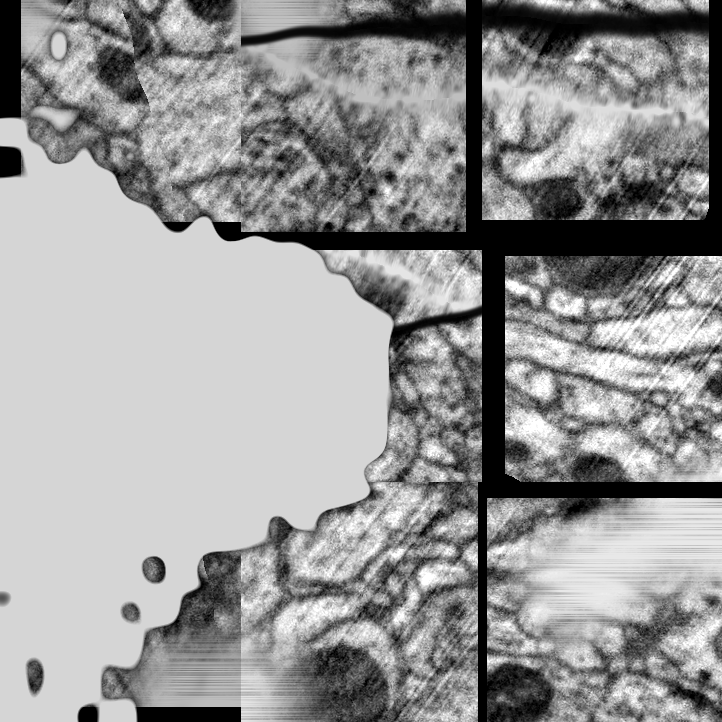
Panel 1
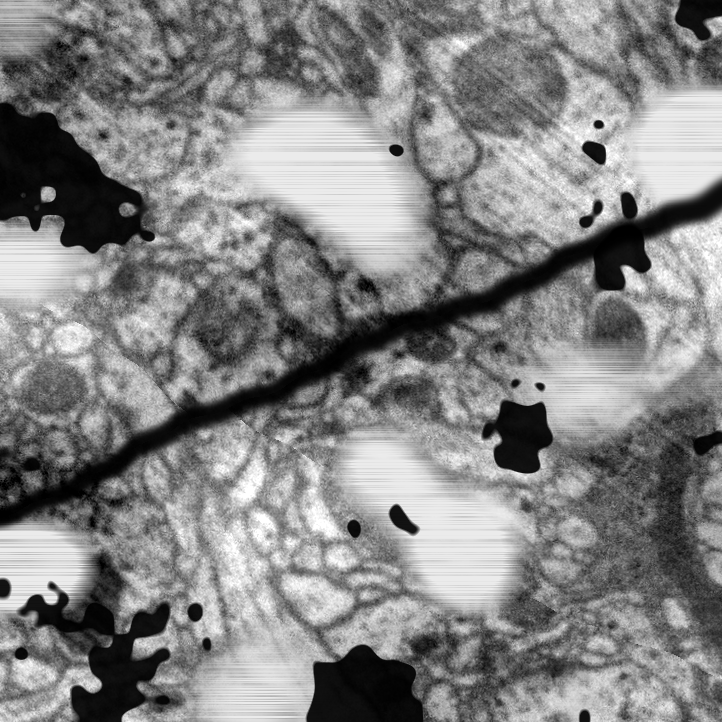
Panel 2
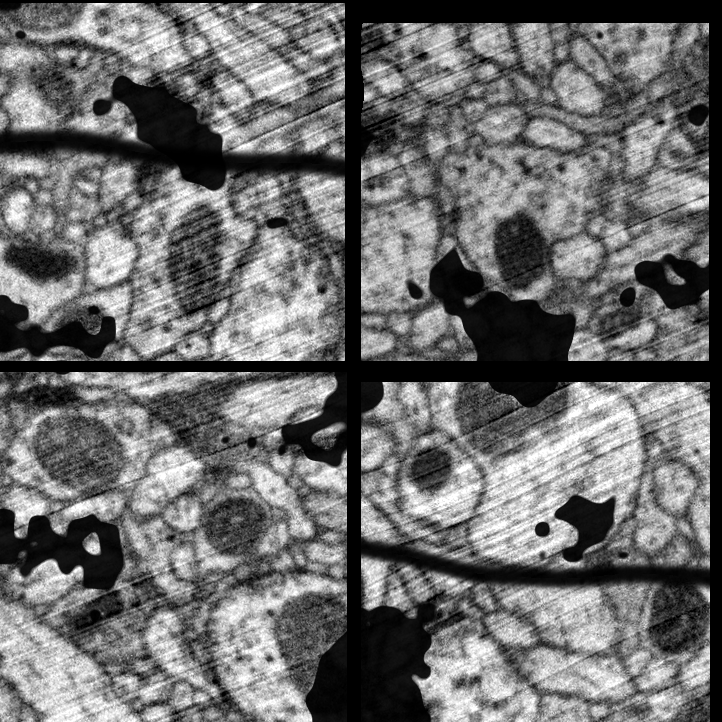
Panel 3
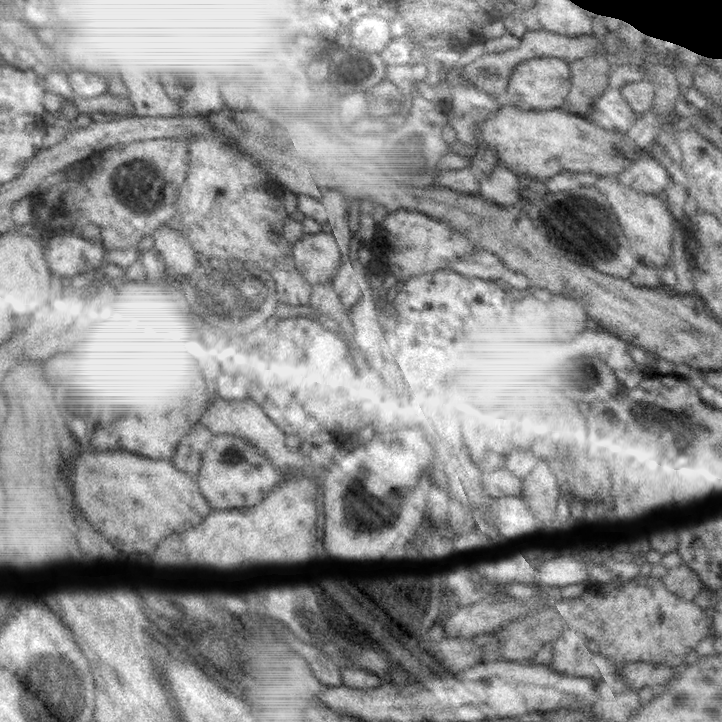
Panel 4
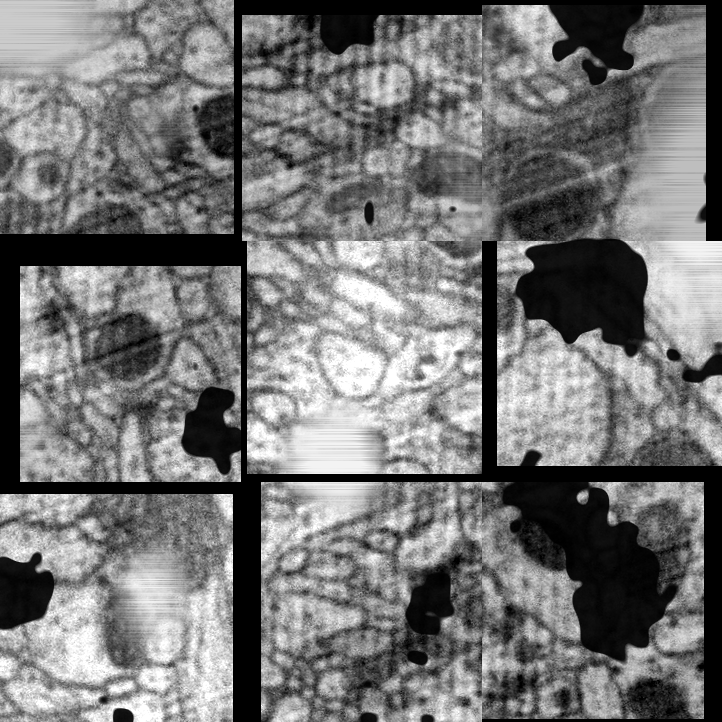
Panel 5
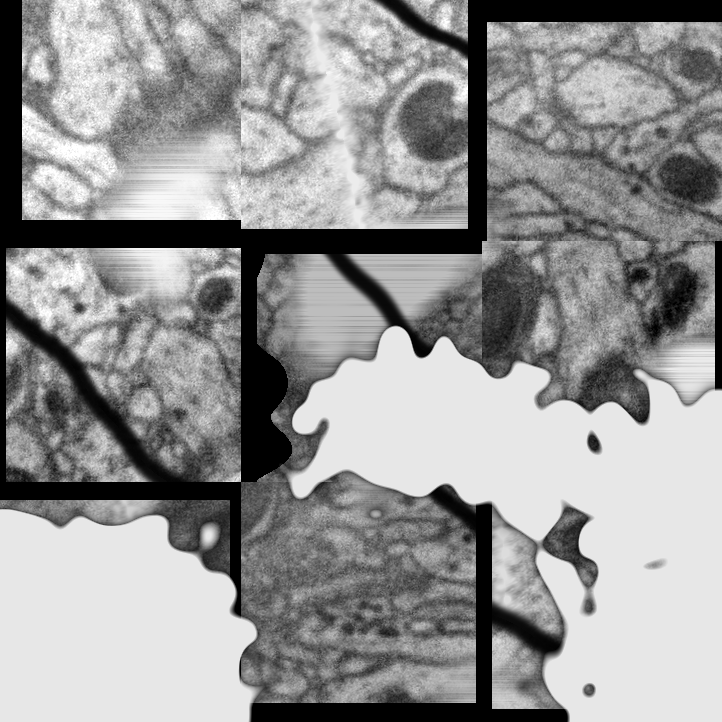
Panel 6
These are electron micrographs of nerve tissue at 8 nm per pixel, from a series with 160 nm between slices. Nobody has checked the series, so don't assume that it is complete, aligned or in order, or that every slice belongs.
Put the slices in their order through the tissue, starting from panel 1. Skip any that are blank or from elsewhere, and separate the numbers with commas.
1, 4, 6, 5, 3, 2

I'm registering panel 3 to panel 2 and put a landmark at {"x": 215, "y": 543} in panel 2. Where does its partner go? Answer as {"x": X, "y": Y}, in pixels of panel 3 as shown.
{"x": 640, "y": 162}

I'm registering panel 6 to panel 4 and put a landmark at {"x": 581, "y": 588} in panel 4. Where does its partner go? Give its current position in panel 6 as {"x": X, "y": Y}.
{"x": 443, "y": 522}

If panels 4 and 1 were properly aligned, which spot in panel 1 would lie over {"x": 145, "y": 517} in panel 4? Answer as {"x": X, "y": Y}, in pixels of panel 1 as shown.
{"x": 128, "y": 94}

